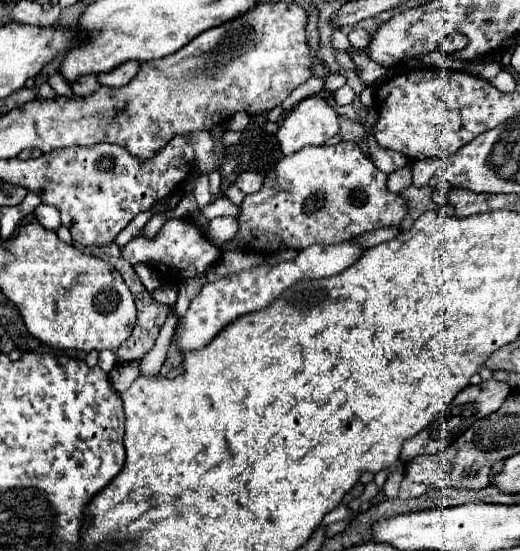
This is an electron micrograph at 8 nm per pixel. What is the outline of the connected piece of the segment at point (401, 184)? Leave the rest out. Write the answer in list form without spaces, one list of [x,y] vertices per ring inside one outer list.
[[[406,164],[404,168],[392,172],[388,176],[388,188],[394,192],[394,194],[402,194],[408,186],[412,184],[412,168],[410,164]]]

